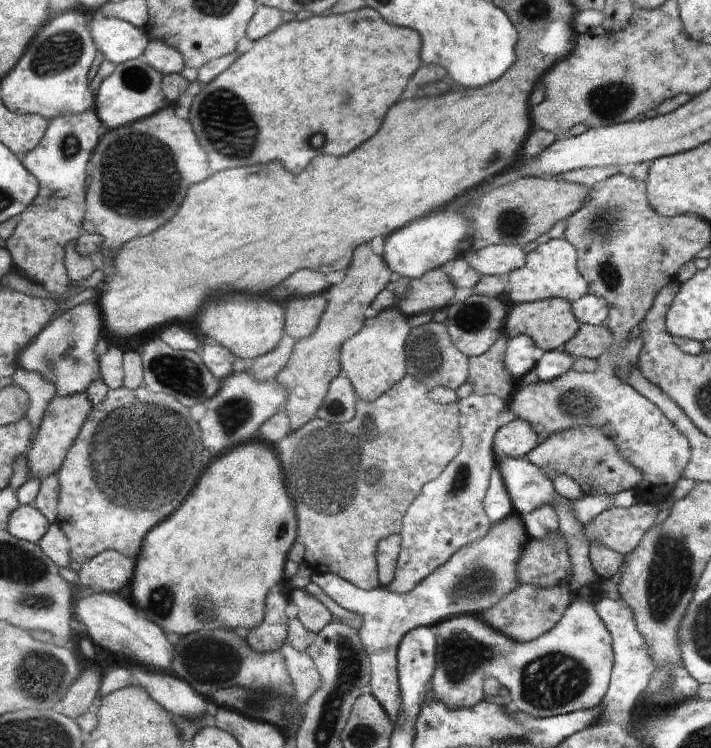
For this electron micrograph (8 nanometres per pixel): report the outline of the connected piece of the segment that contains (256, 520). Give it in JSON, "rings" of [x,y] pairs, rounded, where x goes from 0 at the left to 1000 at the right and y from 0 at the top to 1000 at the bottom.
{"rings":[[[352,591],[352,594],[343,594],[338,599],[329,599],[326,604],[318,604],[315,610],[304,612],[287,628],[284,644],[276,647],[276,658],[270,658],[270,663],[264,663],[264,674],[259,674],[259,679],[253,679],[253,684],[248,684],[248,690],[239,690],[231,701],[225,701],[225,706],[217,706],[208,714],[201,737],[193,746],[193,761],[188,770],[191,775],[187,775],[188,783],[183,786],[186,797],[194,805],[191,811],[197,820],[203,818],[200,824],[208,825],[208,829],[214,829],[233,845],[242,845],[248,850],[262,850],[267,845],[281,845],[281,842],[309,842],[309,840],[323,840],[340,846],[354,842],[371,829],[371,802],[374,802],[380,786],[397,775],[402,738],[411,730],[414,719],[416,719],[414,679],[411,679],[411,671],[399,655],[394,618],[388,615],[385,604],[380,604],[374,596],[368,596],[363,591]]]}

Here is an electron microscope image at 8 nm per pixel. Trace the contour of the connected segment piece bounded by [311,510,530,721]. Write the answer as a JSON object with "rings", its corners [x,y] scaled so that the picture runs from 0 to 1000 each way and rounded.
{"rings":[[[724,682],[713,694],[689,699],[686,711],[672,725],[661,725],[658,730],[639,738],[630,751],[624,751],[585,786],[568,794],[549,791],[540,782],[513,790],[470,767],[437,770],[437,777],[447,781],[475,810],[509,826],[509,837],[502,842],[520,882],[519,925],[534,937],[551,964],[557,963],[565,944],[558,874],[568,848],[588,838],[612,838],[622,829],[647,822],[677,822],[678,818],[686,818],[686,813],[703,807],[709,797],[717,797],[731,783],[730,754],[744,719],[741,703]]]}

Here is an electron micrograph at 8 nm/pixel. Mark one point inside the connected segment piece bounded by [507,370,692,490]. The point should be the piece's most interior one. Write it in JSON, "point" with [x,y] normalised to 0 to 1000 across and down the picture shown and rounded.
{"point":[909,586]}

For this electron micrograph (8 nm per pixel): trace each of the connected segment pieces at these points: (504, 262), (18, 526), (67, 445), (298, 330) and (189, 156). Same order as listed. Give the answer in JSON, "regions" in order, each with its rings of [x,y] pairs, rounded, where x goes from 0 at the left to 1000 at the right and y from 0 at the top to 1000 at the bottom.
{"regions":[[[[698,326],[677,332],[672,337],[662,337],[658,342],[647,342],[647,345],[653,345],[667,361],[672,361],[677,369],[709,369],[740,353],[737,333],[737,329],[729,329],[729,326]]],[[[39,674],[21,682],[20,687],[14,690],[14,698],[7,705],[17,711],[20,718],[56,726],[62,717],[70,711],[75,701],[53,676]]],[[[124,523],[96,529],[79,529],[73,535],[59,570],[56,570],[56,578],[46,588],[46,596],[39,607],[42,636],[48,642],[66,640],[68,636],[76,636],[79,631],[89,628],[96,606],[105,596],[105,591],[117,576],[118,568],[122,566],[132,544],[128,529],[124,529]]],[[[457,393],[405,401],[404,445],[414,455],[430,453],[447,441],[447,430],[460,412]]],[[[236,139],[218,154],[177,170],[156,172],[141,189],[129,210],[131,243],[124,255],[124,286],[118,306],[146,316],[146,333],[167,337],[177,325],[208,316],[228,305],[248,286],[267,246],[287,241],[293,230],[290,203],[281,198],[267,160],[252,155],[246,139]]]]}

